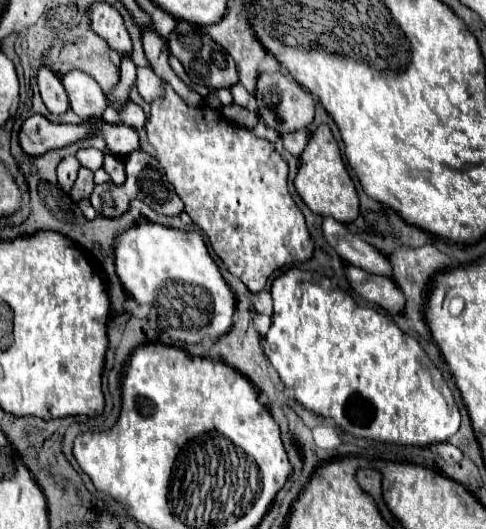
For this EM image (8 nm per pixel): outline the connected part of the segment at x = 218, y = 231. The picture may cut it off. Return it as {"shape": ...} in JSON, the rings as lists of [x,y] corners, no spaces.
{"shape":[[[165,85],[165,97],[153,101],[151,117],[147,123],[149,143],[157,149],[157,161],[165,169],[167,179],[185,203],[185,213],[201,227],[215,253],[223,259],[227,269],[237,275],[249,291],[263,291],[271,273],[287,263],[303,263],[313,257],[313,239],[307,231],[305,217],[295,205],[287,189],[287,161],[277,153],[273,143],[257,137],[251,129],[231,125],[215,109],[189,107],[173,89]]]}

